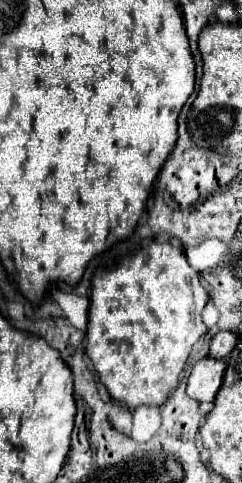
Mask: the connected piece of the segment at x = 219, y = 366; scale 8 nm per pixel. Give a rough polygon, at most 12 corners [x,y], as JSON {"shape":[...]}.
{"shape":[[203,358],[193,366],[187,394],[213,402],[225,362]]}

